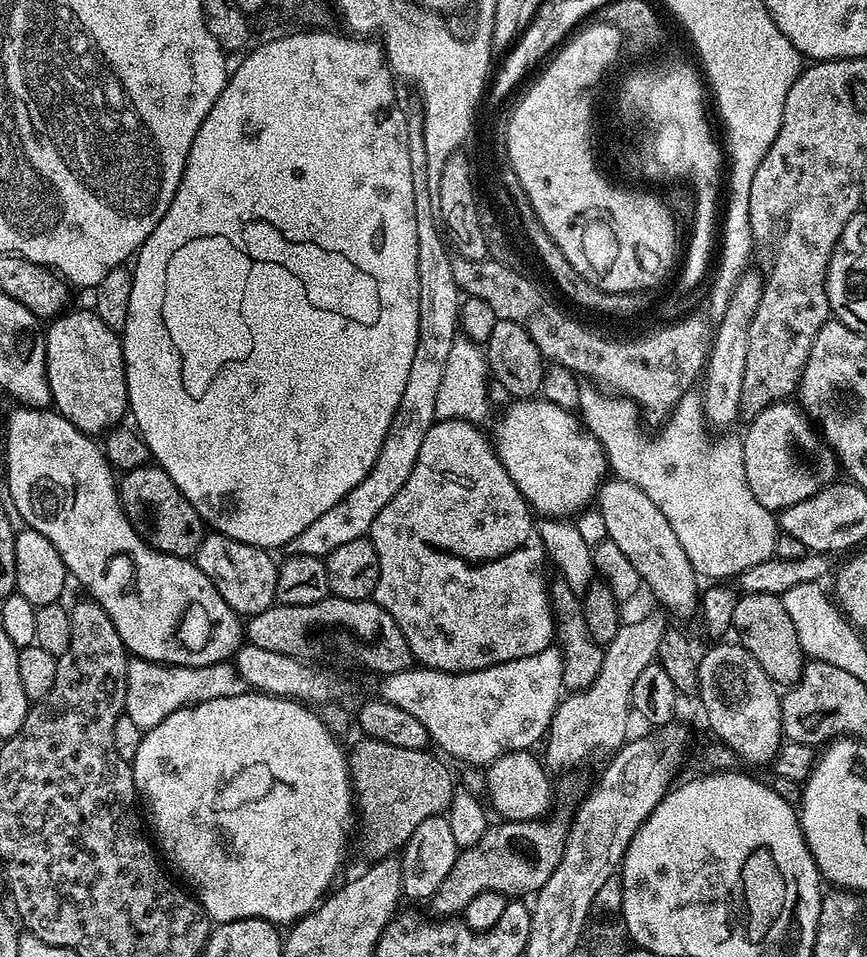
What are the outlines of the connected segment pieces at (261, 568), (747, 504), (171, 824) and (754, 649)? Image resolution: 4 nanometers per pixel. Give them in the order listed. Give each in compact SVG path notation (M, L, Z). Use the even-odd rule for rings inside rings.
M209 531L200 543L194 562L200 567L202 574L206 574L210 582L214 582L218 594L222 594L222 598L236 611L236 615L247 618L262 614L262 610L277 603L278 564L277 561L272 561L272 556L271 551L238 542L221 532Z
M584 382L580 386L578 400L578 415L584 427L602 446L609 469L619 479L638 486L638 490L642 490L642 494L646 494L646 498L666 514L666 522L670 522L682 550L686 550L686 558L690 558L690 566L694 566L697 577L709 576L709 581L724 582L729 579L727 576L736 578L775 555L780 533L778 520L775 513L758 502L750 489L746 479L743 441L739 435L728 436L732 434L720 434L717 440L708 441L710 428L704 418L703 395L687 392L676 403L676 409L668 419L663 421L661 428L664 429L657 436L644 433L645 425L638 405L624 396L609 394L591 382Z
M246 690L234 698L214 698L210 702L180 708L170 714L170 718L162 718L158 726L145 731L142 743L138 746L138 754L134 754L130 762L136 795L142 801L146 824L154 837L155 847L165 861L168 859L176 867L175 875L194 893L209 921L232 924L235 920L262 919L277 926L291 926L312 911L337 883L336 875L348 852L352 816L354 820L352 774L348 771L349 753L340 744L343 743L325 726L323 715L308 704L281 696L267 696L265 692L255 690Z
M743 593L734 606L732 628L740 631L739 643L754 654L758 666L766 670L773 684L791 686L798 682L806 663L806 655L799 644L798 632L781 597L774 593ZM784 684L784 685L783 685Z

